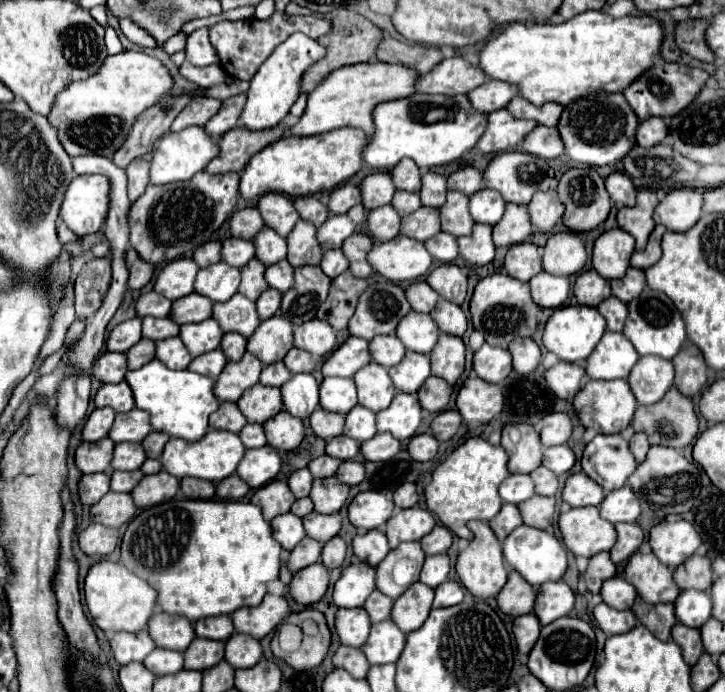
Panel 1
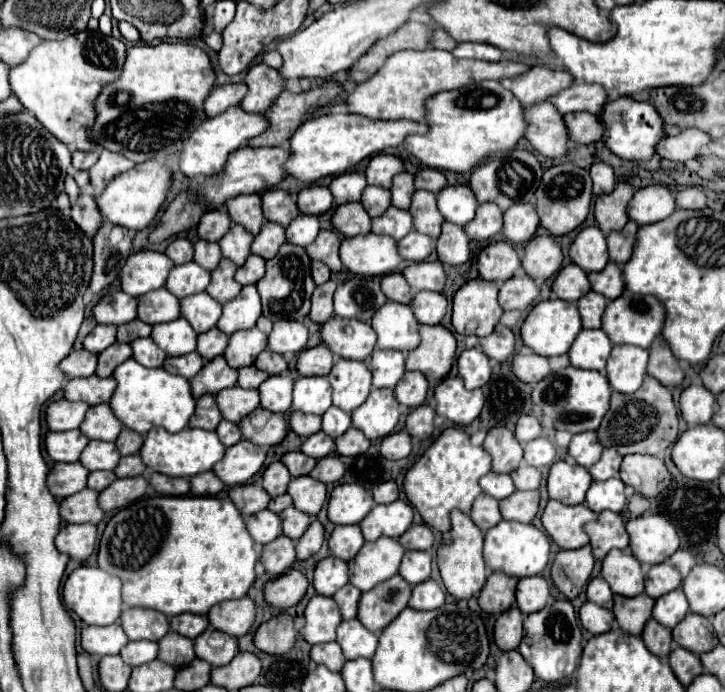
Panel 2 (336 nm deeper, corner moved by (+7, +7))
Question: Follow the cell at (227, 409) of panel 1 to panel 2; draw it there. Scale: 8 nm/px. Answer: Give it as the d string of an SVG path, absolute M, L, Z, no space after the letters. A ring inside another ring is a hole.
M204 395L196 401L196 411L190 417L190 427L200 427L206 431L214 431L218 427L218 423L222 421L222 415L216 407L214 395Z

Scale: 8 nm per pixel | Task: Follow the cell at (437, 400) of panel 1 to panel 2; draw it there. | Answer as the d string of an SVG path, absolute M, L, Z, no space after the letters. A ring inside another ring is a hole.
M406 371L404 377L400 379L400 385L394 387L394 393L400 405L414 409L424 403L426 393L428 393L428 381L420 371L412 371L412 373Z

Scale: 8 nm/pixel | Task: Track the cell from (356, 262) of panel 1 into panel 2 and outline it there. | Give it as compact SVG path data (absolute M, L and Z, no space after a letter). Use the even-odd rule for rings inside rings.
M320 231L316 241L312 241L312 245L306 245L308 257L314 261L324 261L334 273L342 269L338 249L340 249L340 235L336 231Z

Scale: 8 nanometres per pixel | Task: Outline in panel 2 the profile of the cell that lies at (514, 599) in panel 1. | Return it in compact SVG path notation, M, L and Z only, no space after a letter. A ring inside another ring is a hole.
M494 571L486 579L486 585L480 591L478 605L484 613L504 613L514 603L514 591L516 591L516 577L508 577L506 573Z

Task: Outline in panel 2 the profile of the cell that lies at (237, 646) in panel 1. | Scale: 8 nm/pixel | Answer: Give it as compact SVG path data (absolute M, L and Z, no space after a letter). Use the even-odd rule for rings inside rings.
M208 627L200 637L194 639L194 653L198 659L208 661L212 667L228 665L238 653L238 643L234 637Z

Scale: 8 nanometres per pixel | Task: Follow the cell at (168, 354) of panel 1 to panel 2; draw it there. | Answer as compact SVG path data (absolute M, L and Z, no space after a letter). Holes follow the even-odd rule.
M148 337L148 339L136 339L130 343L132 357L144 365L144 367L162 367L166 353Z

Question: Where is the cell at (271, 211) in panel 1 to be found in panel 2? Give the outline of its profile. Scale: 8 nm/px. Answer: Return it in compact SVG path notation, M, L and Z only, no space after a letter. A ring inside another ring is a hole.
M260 195L232 197L232 199L226 201L226 207L228 207L228 215L230 215L232 223L240 223L252 235L258 235L258 231L260 231L260 227L264 223Z

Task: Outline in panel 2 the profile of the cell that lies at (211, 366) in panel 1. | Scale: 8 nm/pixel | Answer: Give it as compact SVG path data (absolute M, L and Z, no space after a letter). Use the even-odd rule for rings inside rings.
M192 351L192 353L180 355L180 357L168 357L168 365L172 367L172 373L182 375L186 379L192 379L202 369L204 361L196 351Z

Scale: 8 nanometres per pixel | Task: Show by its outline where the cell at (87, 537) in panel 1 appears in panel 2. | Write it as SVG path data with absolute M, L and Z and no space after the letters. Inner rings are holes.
M64 525L56 535L56 549L74 561L86 561L96 545L96 525Z

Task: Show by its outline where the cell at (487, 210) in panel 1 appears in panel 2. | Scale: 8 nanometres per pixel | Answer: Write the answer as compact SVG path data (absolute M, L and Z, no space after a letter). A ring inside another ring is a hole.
M446 185L438 193L438 209L446 221L464 227L474 219L478 201L468 185Z

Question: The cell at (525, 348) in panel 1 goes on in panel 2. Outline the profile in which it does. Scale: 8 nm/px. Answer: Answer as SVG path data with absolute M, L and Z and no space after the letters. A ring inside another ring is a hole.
M500 323L496 325L496 329L488 337L482 337L478 341L480 341L482 351L498 363L506 361L514 351L514 333Z

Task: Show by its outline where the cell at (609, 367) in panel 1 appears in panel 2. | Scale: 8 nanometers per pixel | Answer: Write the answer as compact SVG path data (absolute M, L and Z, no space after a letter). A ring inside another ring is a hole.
M582 329L576 341L572 343L568 357L570 363L578 369L604 371L610 351L612 351L612 343L602 329Z

